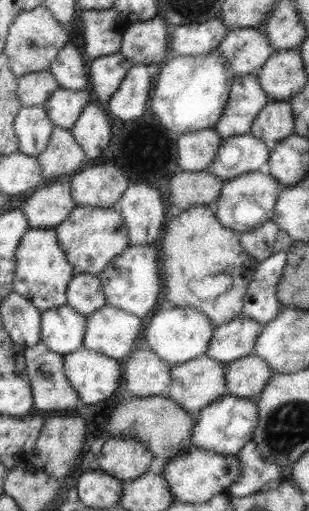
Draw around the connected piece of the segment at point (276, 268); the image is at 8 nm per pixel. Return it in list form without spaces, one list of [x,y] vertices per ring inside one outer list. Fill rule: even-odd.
[[[280,251],[256,263],[252,281],[243,298],[242,315],[256,320],[261,326],[276,317],[282,309],[276,298],[276,284],[282,278],[286,261],[287,253]]]

